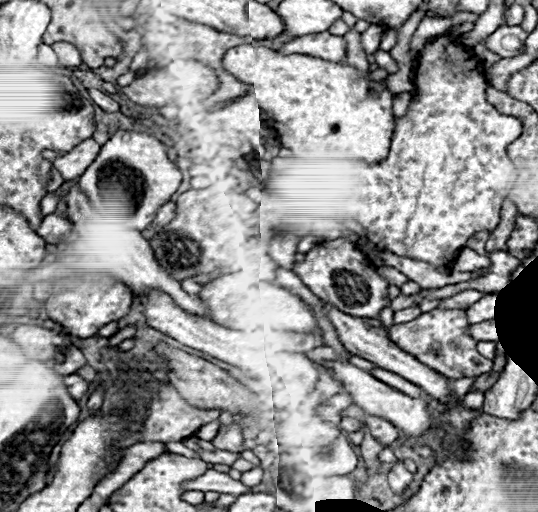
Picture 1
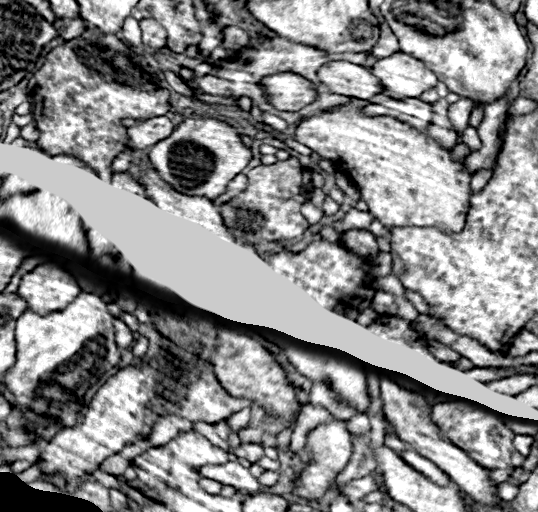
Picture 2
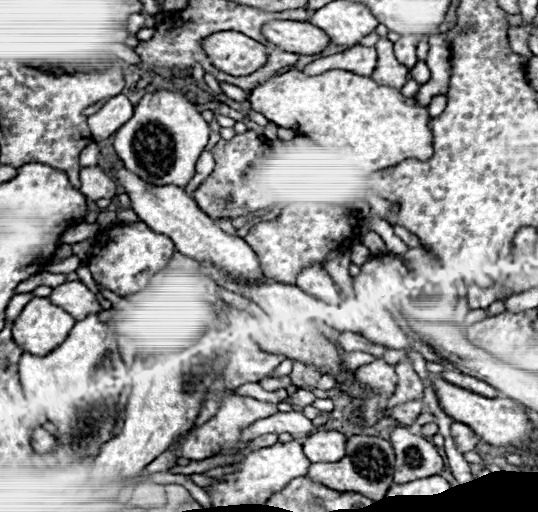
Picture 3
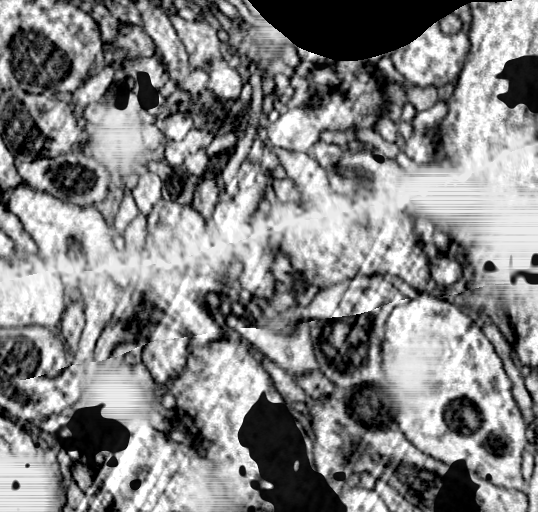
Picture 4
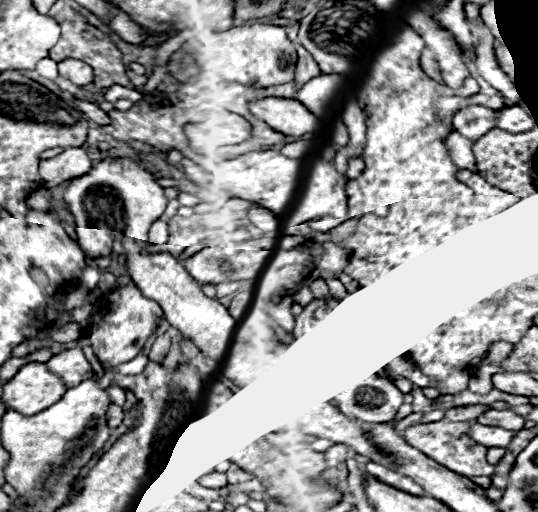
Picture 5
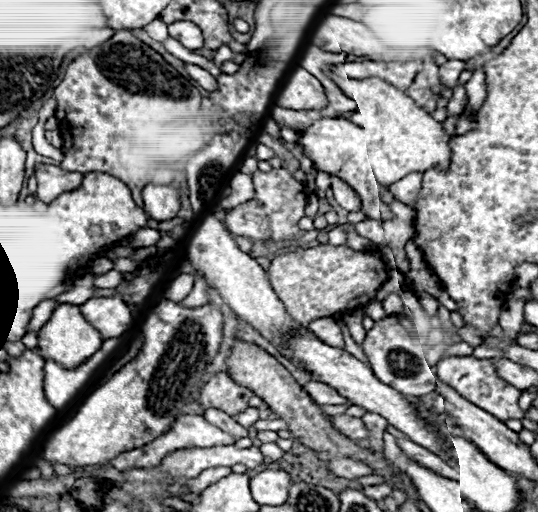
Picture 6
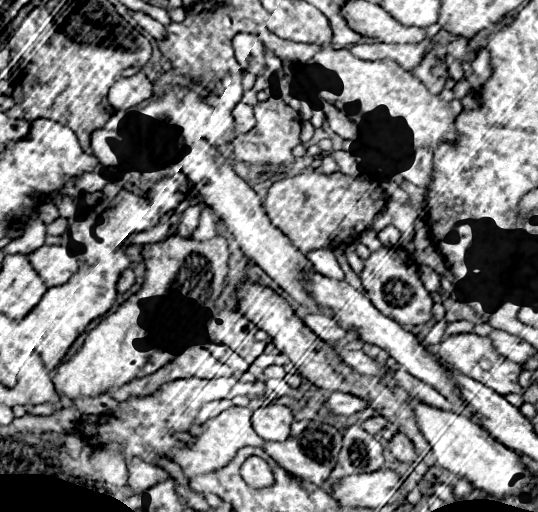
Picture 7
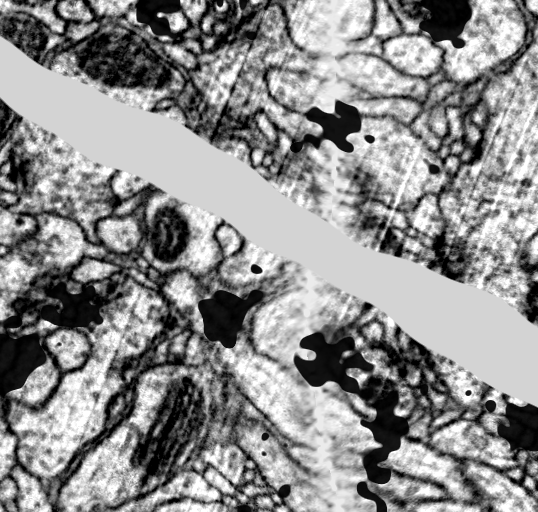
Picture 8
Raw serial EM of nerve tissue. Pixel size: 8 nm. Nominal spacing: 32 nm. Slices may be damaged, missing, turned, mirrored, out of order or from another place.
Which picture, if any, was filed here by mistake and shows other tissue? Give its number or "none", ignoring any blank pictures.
4

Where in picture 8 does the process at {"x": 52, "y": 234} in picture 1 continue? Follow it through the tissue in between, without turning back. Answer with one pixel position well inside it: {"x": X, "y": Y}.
{"x": 123, "y": 235}

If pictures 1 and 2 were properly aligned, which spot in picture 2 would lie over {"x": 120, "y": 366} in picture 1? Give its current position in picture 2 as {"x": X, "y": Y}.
{"x": 166, "y": 327}

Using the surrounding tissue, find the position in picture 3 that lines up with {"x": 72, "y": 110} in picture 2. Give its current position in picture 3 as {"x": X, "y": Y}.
{"x": 28, "y": 117}

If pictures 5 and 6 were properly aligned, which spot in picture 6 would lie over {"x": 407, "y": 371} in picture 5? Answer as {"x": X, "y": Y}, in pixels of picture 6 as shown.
{"x": 433, "y": 289}

